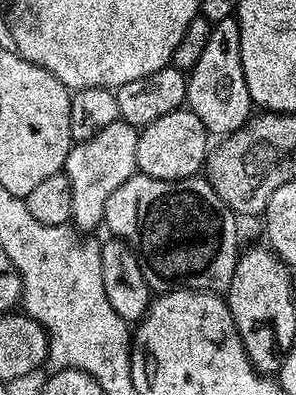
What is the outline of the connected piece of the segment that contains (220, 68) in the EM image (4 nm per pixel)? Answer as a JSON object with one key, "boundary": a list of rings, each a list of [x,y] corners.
{"boundary":[[[236,16],[212,22],[213,30],[199,63],[188,70],[189,95],[187,108],[199,115],[199,123],[211,135],[234,133],[245,126],[255,106],[243,79],[243,55],[239,51],[239,23]]]}

